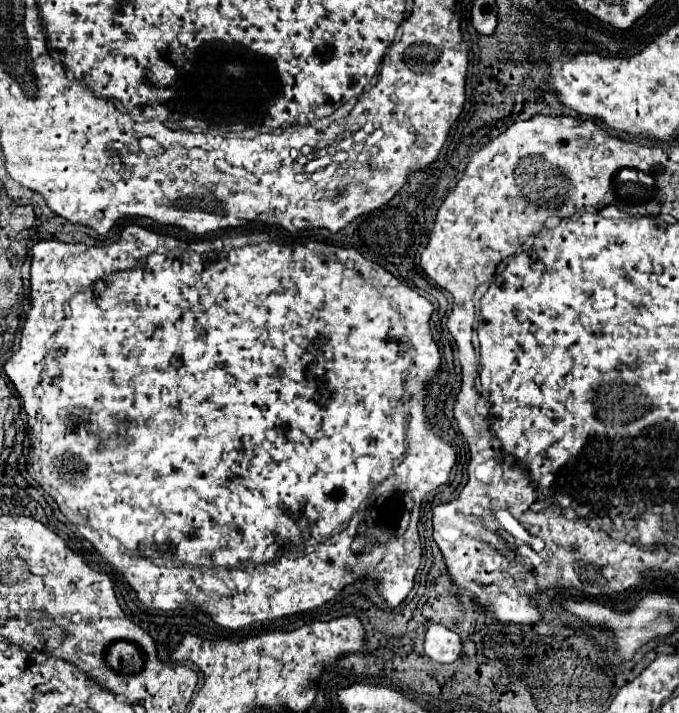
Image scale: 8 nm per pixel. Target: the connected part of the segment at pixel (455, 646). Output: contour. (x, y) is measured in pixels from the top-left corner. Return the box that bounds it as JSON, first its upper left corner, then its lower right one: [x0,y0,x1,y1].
[425,624,463,664]

